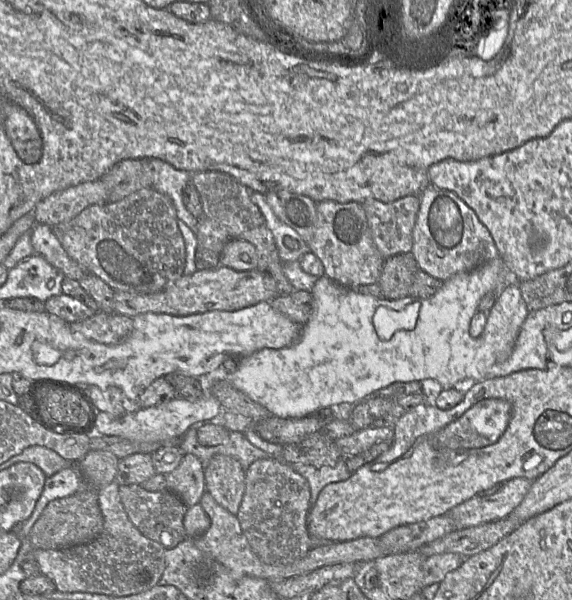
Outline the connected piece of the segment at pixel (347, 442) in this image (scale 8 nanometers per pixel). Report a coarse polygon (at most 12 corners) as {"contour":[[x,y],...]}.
{"contour":[[366,427],[335,439],[342,456],[354,456],[385,440],[394,429]]}

